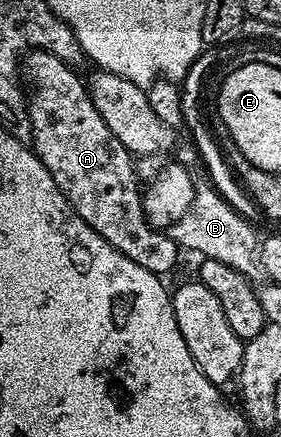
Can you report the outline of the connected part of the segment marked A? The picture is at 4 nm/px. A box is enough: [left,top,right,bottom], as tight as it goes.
[21,49,181,275]

